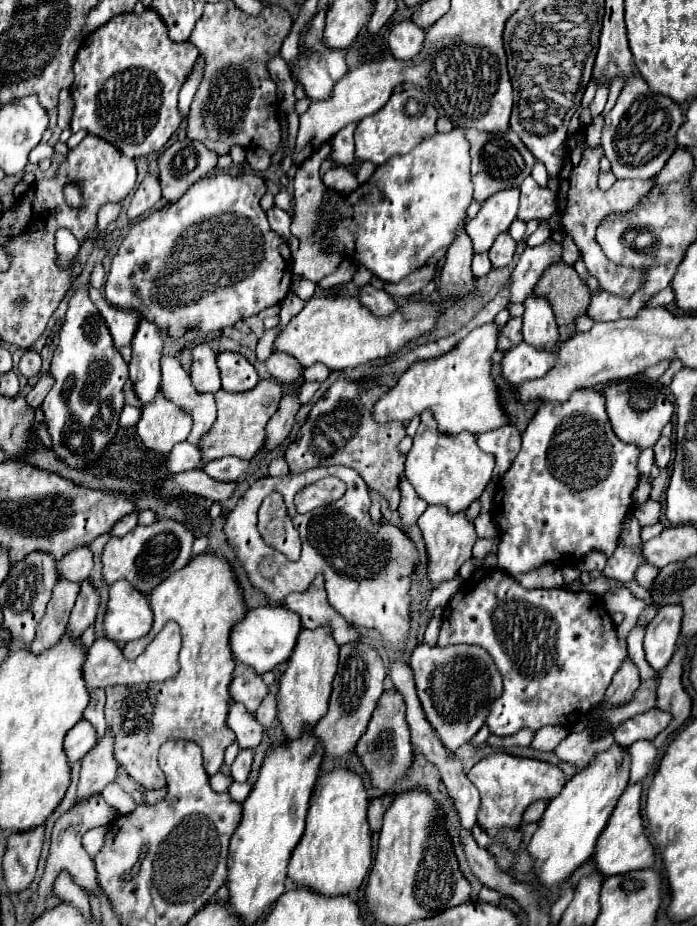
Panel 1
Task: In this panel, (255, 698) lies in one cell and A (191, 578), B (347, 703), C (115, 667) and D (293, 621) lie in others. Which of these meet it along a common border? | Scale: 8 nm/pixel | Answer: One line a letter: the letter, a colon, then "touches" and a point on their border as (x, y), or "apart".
A: touches (229, 690)
B: apart
C: apart
D: touches (254, 670)

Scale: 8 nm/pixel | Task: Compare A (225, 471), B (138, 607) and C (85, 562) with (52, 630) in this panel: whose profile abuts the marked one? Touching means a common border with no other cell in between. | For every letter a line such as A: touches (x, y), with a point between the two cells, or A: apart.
A: apart
B: apart
C: touches (69, 580)

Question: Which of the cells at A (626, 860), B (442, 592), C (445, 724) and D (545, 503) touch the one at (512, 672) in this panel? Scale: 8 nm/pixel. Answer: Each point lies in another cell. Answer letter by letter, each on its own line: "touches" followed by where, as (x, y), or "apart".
A: apart
B: touches (455, 592)
C: touches (494, 664)
D: touches (506, 571)

